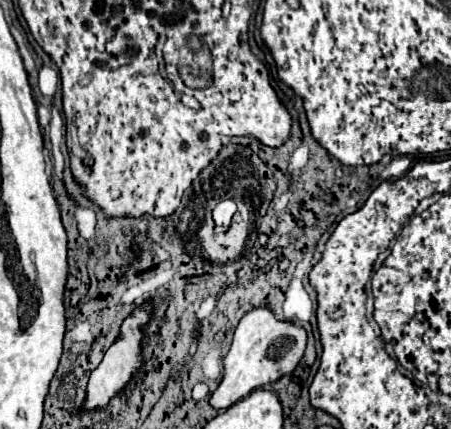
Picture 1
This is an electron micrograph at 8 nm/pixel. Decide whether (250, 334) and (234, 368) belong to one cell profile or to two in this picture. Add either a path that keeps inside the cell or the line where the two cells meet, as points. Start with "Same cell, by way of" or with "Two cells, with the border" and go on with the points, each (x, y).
Same cell, by way of (244, 351)

